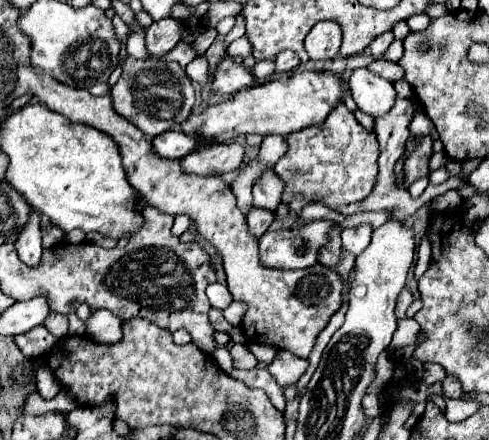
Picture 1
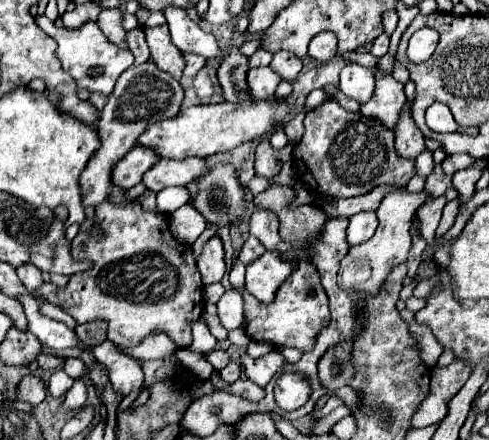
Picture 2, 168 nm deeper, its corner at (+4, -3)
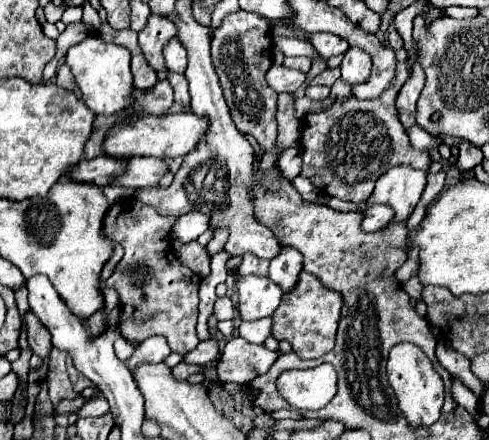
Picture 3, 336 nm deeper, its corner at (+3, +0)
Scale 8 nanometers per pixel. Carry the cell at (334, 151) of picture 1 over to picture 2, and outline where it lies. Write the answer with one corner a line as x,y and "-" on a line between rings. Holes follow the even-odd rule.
329,100
305,116
305,134
295,146
293,158
305,186
327,198
363,196
381,184
407,186
415,176
415,162
403,160
393,146
395,134
373,118
343,110

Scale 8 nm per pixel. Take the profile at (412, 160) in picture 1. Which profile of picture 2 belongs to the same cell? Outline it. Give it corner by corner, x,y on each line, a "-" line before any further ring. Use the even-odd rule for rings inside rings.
409,100
403,106
403,116
399,116
399,124
395,124
395,148
399,156
409,160
415,160
425,150
425,138
411,118

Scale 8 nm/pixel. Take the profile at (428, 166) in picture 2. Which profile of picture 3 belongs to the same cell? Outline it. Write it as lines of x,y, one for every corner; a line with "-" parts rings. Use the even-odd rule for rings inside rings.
420,127
412,129
412,133
408,133
408,137
410,137
412,147
414,147
414,149
420,149
420,151
428,151
428,149
438,147
438,145
442,143
438,137
434,137
434,135
426,133
426,131
424,131
424,129
420,129

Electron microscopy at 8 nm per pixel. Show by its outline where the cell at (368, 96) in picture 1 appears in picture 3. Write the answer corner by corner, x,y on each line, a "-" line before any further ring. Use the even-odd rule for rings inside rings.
350,47
350,49
344,53
344,59
342,59
342,63
340,63
342,79
344,79
348,85
364,83
364,81
368,81
368,77
370,77
370,67
372,67
370,55
364,53
362,49

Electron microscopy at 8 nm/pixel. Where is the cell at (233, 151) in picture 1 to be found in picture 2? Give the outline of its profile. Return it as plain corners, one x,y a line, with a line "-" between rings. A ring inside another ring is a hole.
161,158
147,170
141,184
153,192
159,192
167,186
189,186
205,170
207,166
201,158
187,158
187,160

